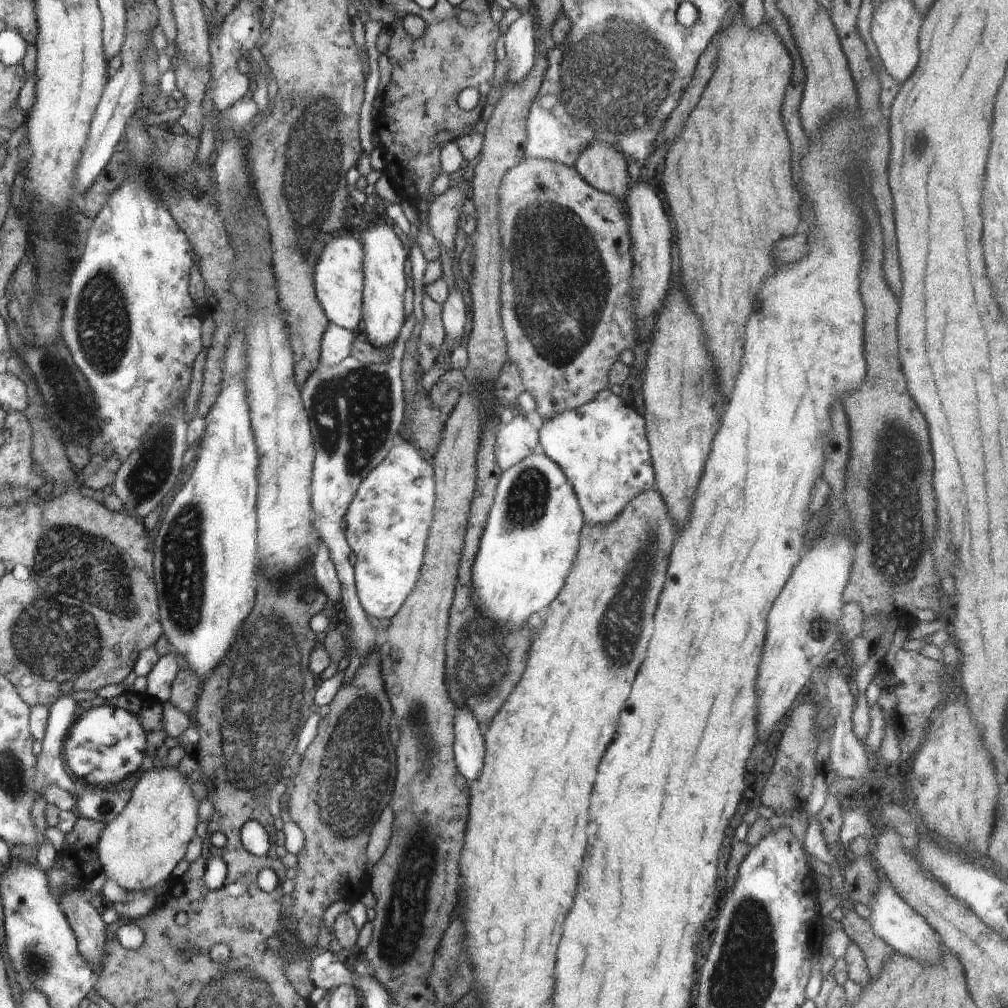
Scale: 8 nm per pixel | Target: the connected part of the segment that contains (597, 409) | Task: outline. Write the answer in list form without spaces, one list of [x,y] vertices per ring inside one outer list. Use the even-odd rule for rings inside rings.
[[[606,388],[600,391],[593,401],[553,415],[551,419],[542,419],[537,427],[539,443],[545,455],[563,470],[575,492],[585,523],[592,525],[611,523],[636,495],[654,488],[655,472],[647,441],[645,418],[628,400],[627,395],[616,396]]]

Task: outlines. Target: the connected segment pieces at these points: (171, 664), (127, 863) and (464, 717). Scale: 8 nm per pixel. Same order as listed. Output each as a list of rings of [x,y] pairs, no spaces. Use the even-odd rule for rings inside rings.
[[[176,654],[160,656],[154,668],[148,673],[147,692],[156,696],[163,704],[170,698],[170,688],[181,667],[181,661]]]
[[[160,763],[152,770],[135,777],[128,804],[114,820],[105,825],[98,841],[97,854],[106,878],[114,880],[118,886],[130,892],[160,887],[171,879],[172,870],[184,858],[188,843],[197,836],[196,826],[200,822],[200,801],[194,797],[192,784],[185,783],[186,779],[186,775],[178,770],[178,766]]]
[[[466,705],[455,711],[453,725],[455,763],[460,775],[467,780],[468,784],[472,784],[483,767],[485,757],[483,729]]]

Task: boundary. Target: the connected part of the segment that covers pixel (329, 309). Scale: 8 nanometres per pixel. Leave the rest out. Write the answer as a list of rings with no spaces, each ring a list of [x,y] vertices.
[[[351,235],[330,239],[318,256],[313,278],[318,302],[324,309],[330,323],[349,331],[357,332],[362,325],[361,306],[363,303],[363,246]]]

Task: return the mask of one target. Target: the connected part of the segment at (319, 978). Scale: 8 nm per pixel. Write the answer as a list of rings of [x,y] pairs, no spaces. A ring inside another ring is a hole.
[[[322,952],[314,956],[308,962],[307,976],[312,979],[314,986],[330,990],[336,986],[353,986],[354,973],[344,967],[344,964],[337,958],[337,953]]]

